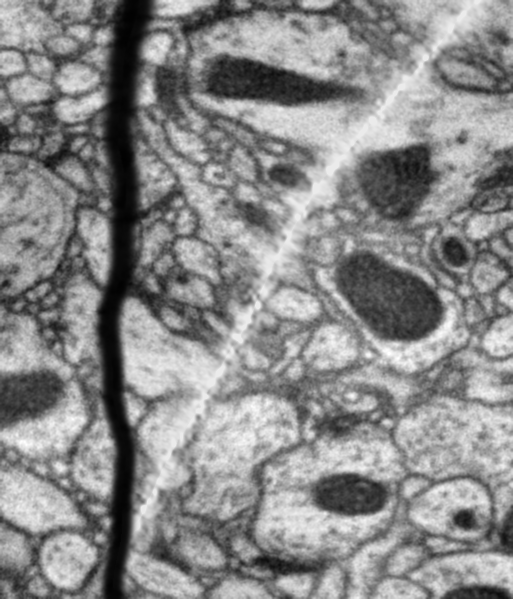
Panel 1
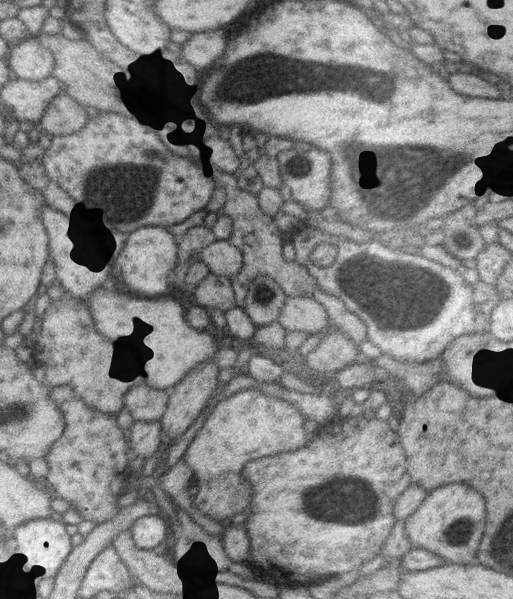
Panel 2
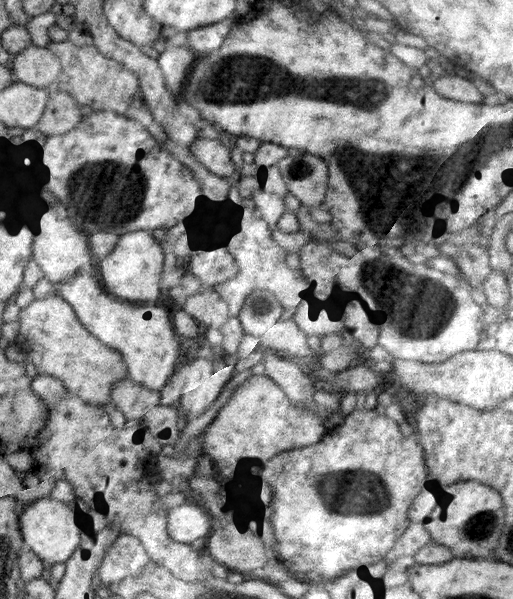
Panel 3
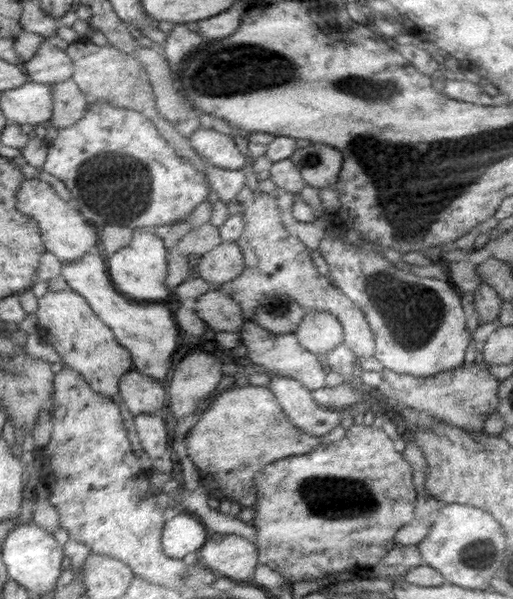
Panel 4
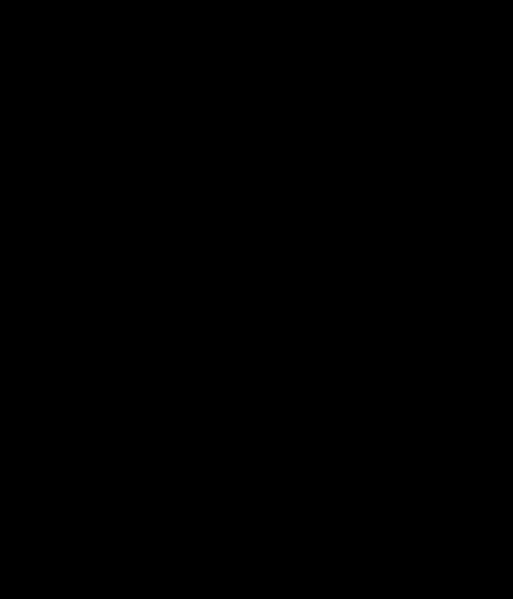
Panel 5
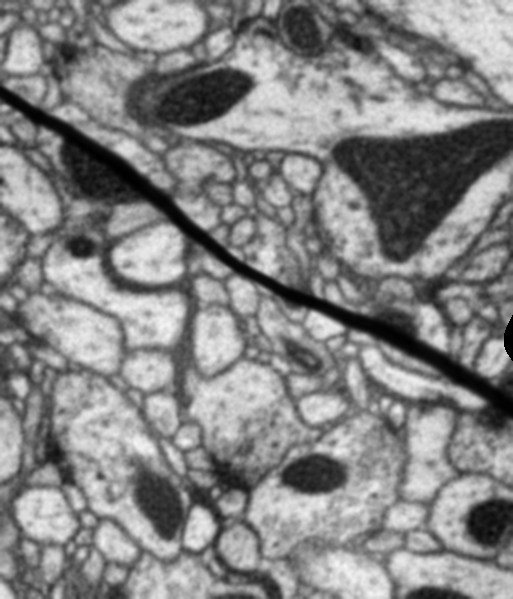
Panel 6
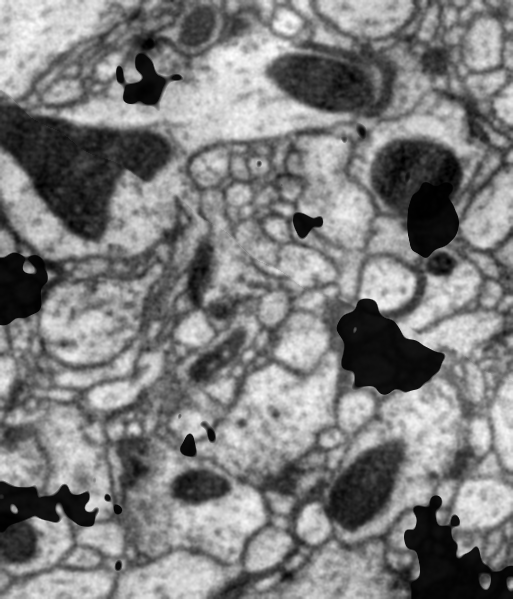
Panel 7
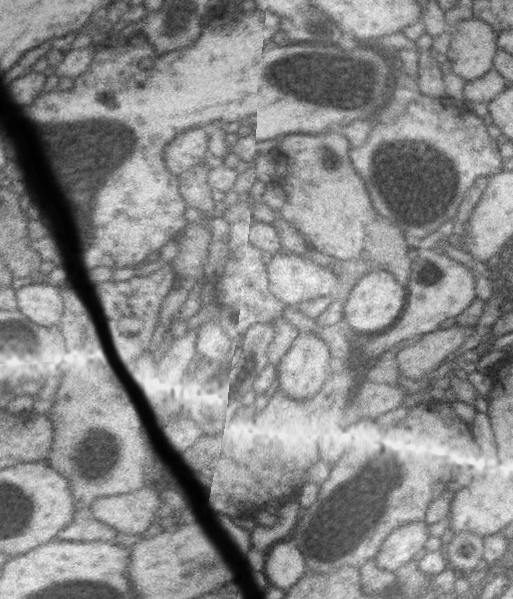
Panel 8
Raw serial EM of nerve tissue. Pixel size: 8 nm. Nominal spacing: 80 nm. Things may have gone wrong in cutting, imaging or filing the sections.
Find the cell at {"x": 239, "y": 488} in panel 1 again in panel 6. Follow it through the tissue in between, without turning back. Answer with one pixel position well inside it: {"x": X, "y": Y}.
{"x": 244, "y": 418}

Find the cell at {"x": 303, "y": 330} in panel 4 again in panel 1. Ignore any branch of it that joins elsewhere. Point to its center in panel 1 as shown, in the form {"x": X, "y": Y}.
{"x": 295, "y": 306}

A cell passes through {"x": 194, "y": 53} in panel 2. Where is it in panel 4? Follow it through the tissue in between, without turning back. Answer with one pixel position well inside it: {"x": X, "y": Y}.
{"x": 226, "y": 24}

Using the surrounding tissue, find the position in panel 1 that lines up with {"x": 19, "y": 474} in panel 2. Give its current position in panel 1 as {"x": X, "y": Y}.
{"x": 34, "y": 469}

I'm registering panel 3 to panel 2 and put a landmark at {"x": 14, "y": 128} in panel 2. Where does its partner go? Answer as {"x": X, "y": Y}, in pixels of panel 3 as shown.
{"x": 13, "y": 132}

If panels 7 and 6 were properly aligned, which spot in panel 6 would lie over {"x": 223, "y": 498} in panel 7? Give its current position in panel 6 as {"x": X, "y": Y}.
{"x": 282, "y": 488}

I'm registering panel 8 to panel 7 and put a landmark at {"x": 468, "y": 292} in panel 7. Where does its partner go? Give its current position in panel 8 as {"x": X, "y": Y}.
{"x": 450, "y": 305}

